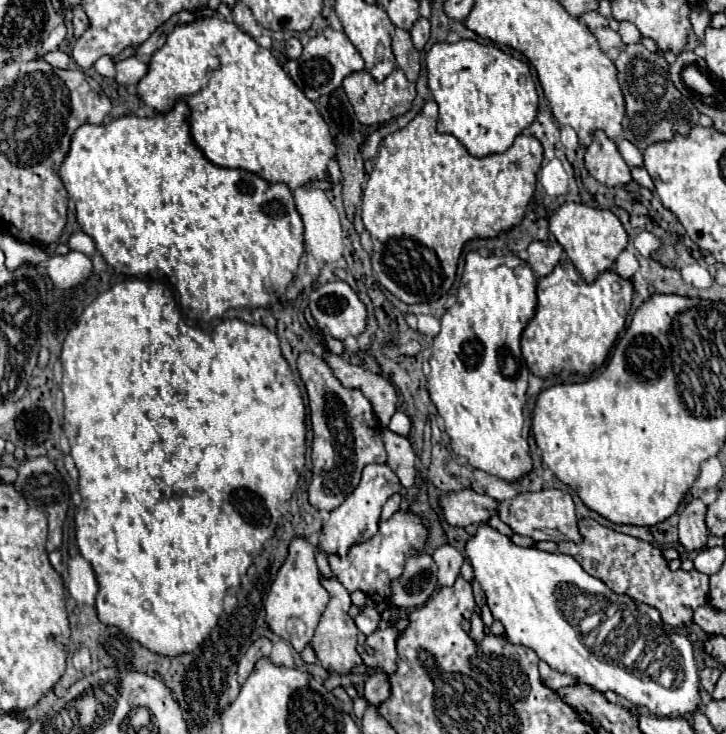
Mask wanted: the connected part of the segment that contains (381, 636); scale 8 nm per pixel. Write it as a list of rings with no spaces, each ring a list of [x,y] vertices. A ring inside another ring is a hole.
[[[394,627],[388,629],[376,629],[368,639],[368,647],[372,651],[360,649],[360,655],[364,663],[376,671],[384,671],[392,675],[396,671],[396,639],[400,637],[400,631]]]

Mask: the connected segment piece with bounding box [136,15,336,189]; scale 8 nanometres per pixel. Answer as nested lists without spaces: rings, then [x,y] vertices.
[[[218,15],[198,17],[198,21],[178,25],[168,35],[164,47],[152,53],[148,71],[138,81],[136,89],[142,103],[156,113],[162,113],[162,105],[174,105],[180,99],[186,101],[192,109],[192,137],[214,165],[246,169],[272,183],[286,183],[290,189],[296,189],[312,179],[324,179],[328,161],[336,157],[336,145],[328,125],[314,103],[280,67],[278,59],[268,49],[260,47],[248,33],[240,31],[236,23],[220,19]]]

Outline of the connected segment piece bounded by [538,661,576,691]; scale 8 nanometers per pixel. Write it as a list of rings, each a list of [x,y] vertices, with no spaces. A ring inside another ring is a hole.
[[[540,661],[538,668],[542,681],[544,681],[550,689],[554,689],[554,691],[558,691],[558,687],[564,687],[564,685],[568,685],[568,683],[574,683],[574,681],[576,681],[576,679],[574,679],[574,677],[570,677],[570,675],[554,671],[554,669],[544,661]]]

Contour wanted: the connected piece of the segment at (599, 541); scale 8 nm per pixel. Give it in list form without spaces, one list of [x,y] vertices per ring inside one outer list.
[[[580,519],[578,527],[580,527],[580,533],[582,533],[584,541],[580,545],[568,543],[568,541],[558,543],[558,551],[566,553],[566,555],[572,555],[584,567],[584,571],[588,571],[592,577],[602,579],[612,591],[624,593],[624,595],[632,597],[638,603],[646,603],[650,607],[656,607],[660,611],[660,617],[662,617],[664,623],[668,623],[672,627],[686,627],[686,625],[692,623],[692,611],[696,611],[696,607],[708,603],[708,575],[704,575],[696,569],[692,569],[692,571],[682,571],[682,569],[670,571],[668,561],[662,557],[662,551],[658,547],[650,545],[648,541],[618,533],[614,529],[608,529],[600,523],[596,523],[594,519],[588,519],[588,521]]]

